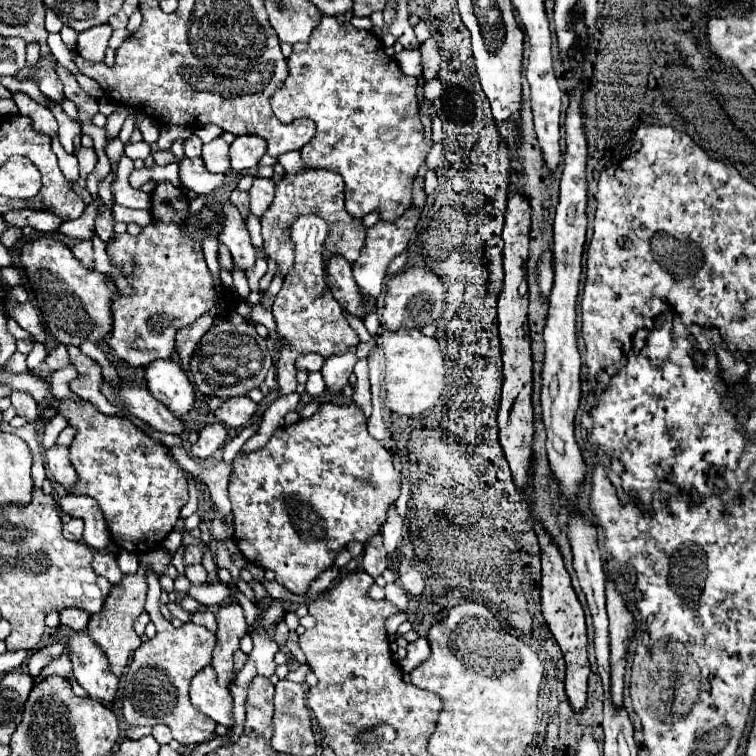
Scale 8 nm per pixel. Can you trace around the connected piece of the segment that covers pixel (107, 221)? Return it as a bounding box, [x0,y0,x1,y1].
[95,201,115,243]

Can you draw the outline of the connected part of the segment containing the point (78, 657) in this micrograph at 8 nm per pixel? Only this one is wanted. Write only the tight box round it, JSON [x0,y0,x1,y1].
[67,631,119,701]

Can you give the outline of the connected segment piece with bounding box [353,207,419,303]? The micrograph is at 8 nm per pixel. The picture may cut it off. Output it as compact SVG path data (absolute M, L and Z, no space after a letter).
M415 207L407 209L403 217L399 217L399 221L395 223L375 223L371 229L367 229L367 241L363 245L363 251L359 255L359 259L353 263L353 279L359 287L359 293L363 295L363 303L369 301L369 299L377 299L379 293L381 293L381 287L383 287L383 279L385 279L385 273L387 273L387 267L389 263L401 255L411 239L411 233L415 231L415 225L417 225L417 219L419 219L419 213Z

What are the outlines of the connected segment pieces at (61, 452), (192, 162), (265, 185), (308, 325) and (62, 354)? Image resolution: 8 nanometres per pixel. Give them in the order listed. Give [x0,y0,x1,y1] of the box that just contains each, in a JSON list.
[[47,447,77,491],[179,157,225,195],[249,177,275,219],[273,215,359,395],[45,345,71,371]]

